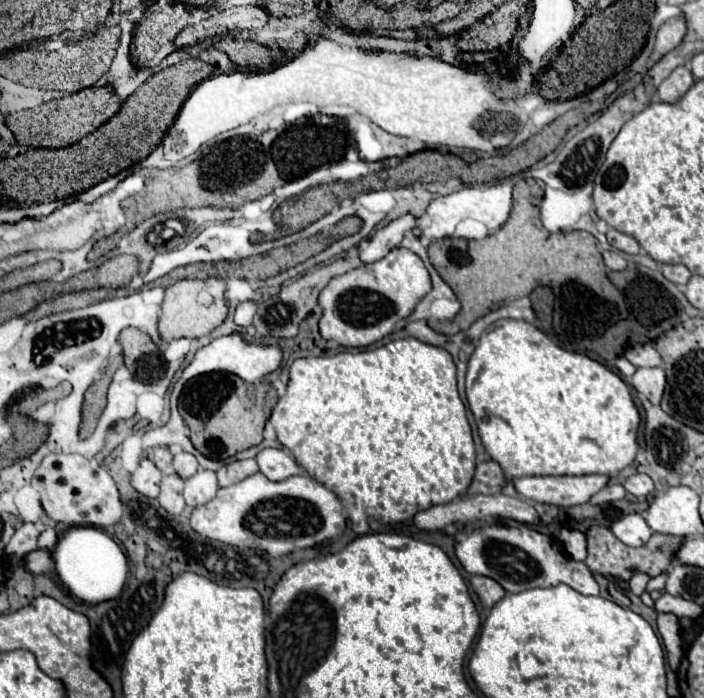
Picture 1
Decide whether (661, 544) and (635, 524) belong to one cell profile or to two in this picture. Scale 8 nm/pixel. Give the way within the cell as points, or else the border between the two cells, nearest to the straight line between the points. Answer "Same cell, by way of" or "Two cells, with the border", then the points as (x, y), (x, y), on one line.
Two cells, with the border (608, 526), (611, 533), (619, 541), (622, 541), (622, 544), (629, 547), (642, 547), (654, 533)

